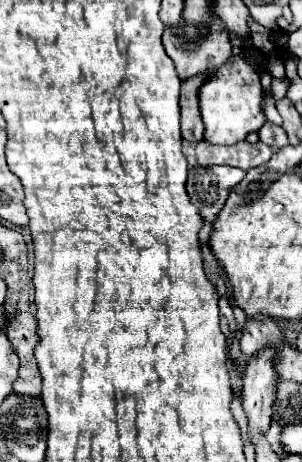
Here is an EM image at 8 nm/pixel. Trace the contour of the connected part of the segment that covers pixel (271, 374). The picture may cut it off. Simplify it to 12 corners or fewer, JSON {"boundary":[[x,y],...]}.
{"boundary":[[276,353],[248,361],[242,407],[250,437],[266,433],[276,401]]}

